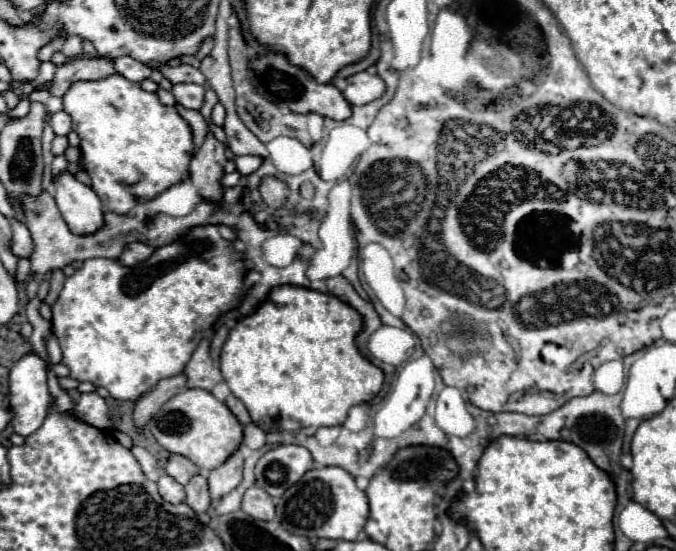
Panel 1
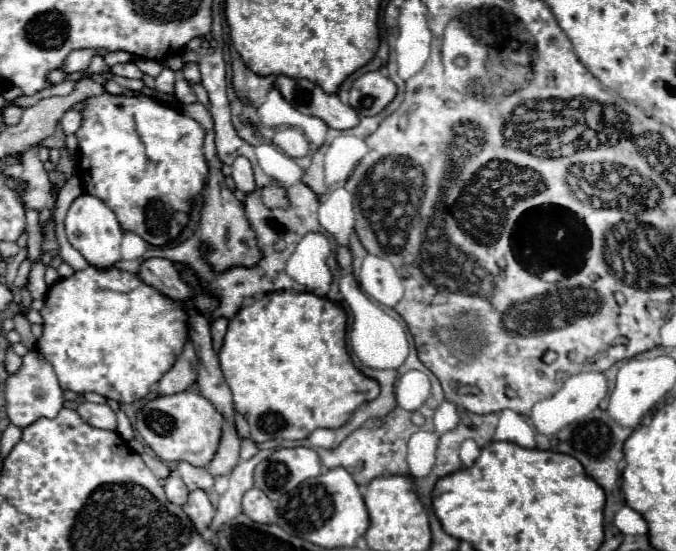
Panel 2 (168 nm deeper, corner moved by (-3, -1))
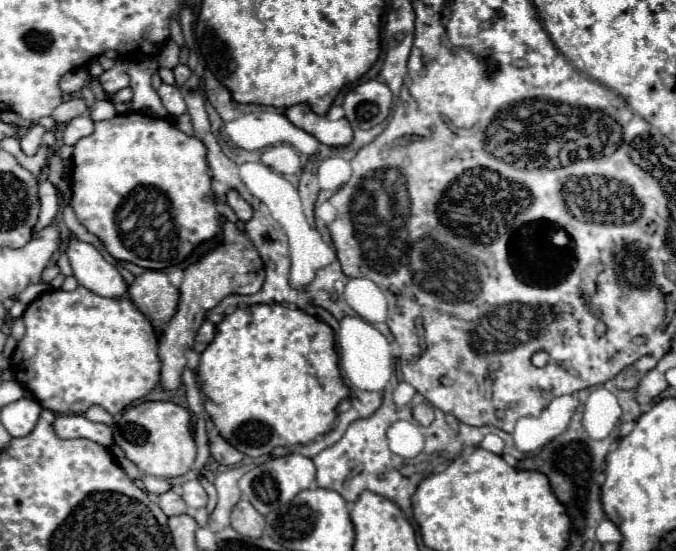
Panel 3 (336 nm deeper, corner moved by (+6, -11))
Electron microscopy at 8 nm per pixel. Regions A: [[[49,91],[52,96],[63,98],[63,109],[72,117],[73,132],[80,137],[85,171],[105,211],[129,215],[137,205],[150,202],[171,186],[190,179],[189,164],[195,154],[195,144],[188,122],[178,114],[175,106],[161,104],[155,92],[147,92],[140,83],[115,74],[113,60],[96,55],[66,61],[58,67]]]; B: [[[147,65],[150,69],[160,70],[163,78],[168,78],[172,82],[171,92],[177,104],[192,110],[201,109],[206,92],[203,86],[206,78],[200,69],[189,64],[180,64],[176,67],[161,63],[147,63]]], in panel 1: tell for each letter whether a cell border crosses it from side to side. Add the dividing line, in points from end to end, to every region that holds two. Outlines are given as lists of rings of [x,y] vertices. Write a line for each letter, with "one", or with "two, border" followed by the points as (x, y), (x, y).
A: two, border (114, 74), (112, 73), (101, 79), (74, 82), (62, 97)
B: two, border (173, 85), (179, 82), (193, 82), (202, 85)

